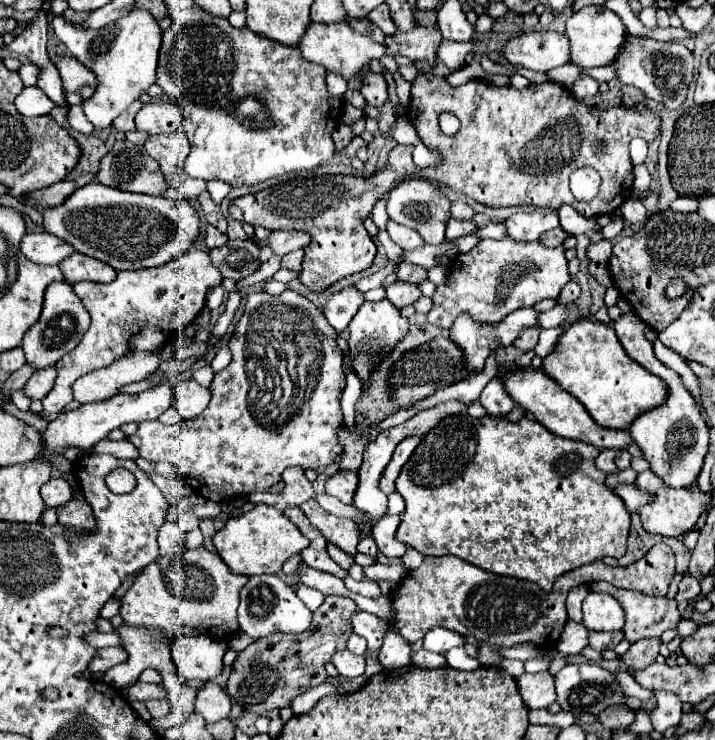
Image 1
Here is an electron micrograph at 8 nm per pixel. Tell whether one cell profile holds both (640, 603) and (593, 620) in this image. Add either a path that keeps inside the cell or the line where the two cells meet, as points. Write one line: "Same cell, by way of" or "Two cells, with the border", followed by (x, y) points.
Two cells, with the border (591, 592), (607, 593), (612, 595), (612, 597), (617, 598), (625, 613), (625, 623), (623, 630)

